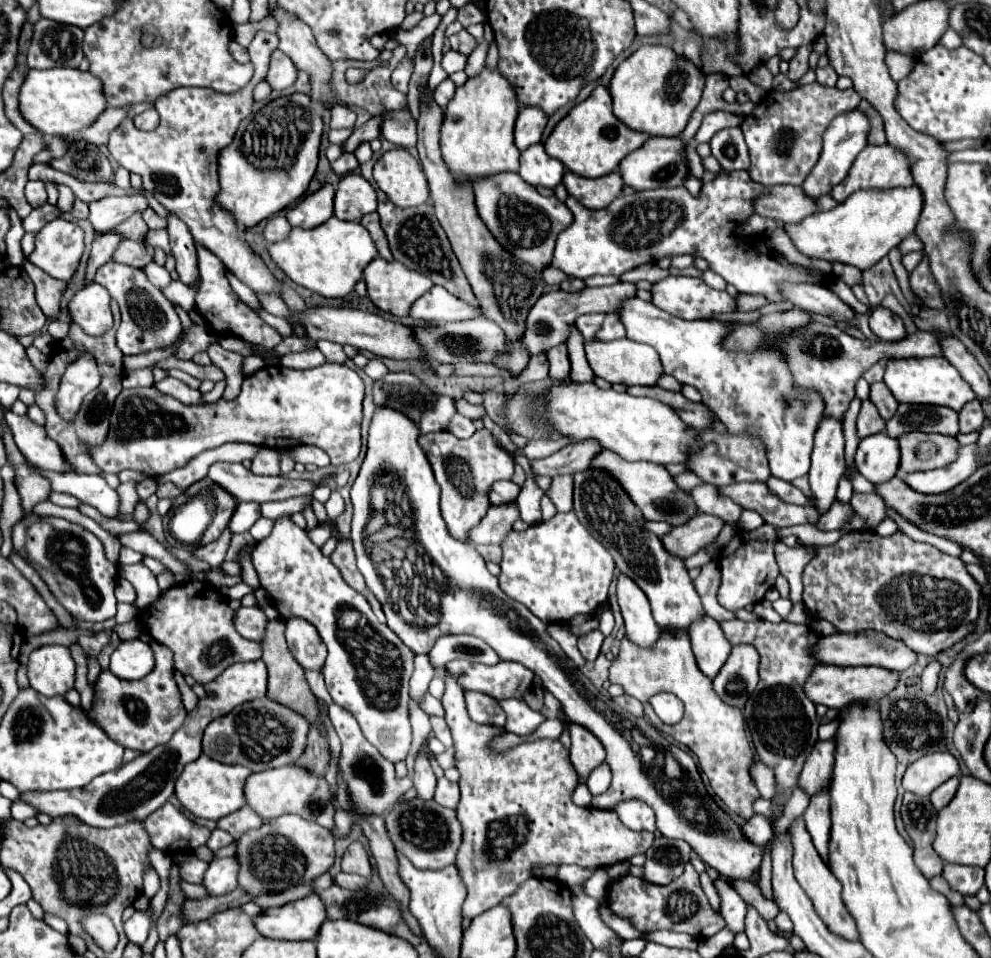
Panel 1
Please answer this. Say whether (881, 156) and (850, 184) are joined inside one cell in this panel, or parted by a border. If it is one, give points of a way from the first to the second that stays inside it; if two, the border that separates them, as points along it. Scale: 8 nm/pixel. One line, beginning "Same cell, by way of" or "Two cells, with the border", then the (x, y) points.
Same cell, by way of (855, 175)

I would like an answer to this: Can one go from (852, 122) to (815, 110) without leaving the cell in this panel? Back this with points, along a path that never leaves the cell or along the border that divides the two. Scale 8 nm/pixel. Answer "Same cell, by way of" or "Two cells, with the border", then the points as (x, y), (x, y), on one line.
Two cells, with the border (820, 154), (822, 151), (822, 138), (827, 127), (830, 127), (831, 121), (834, 121), (835, 117), (847, 114), (849, 111), (854, 111), (858, 108)

